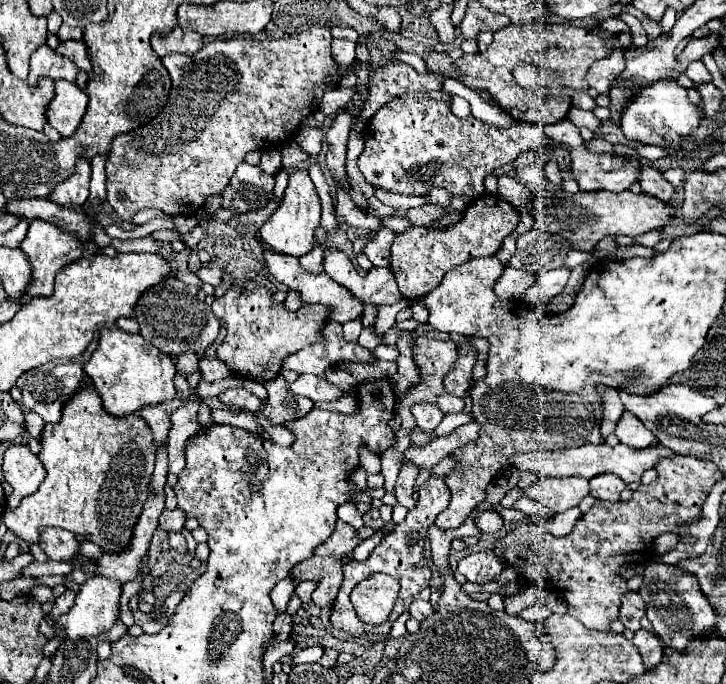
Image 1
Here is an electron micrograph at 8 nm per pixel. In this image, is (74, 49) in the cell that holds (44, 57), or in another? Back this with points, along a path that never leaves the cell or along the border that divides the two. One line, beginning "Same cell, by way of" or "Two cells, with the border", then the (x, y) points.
Two cells, with the border (54, 50), (54, 52), (56, 52), (57, 55), (64, 56), (65, 59), (72, 60), (72, 62), (79, 68), (79, 71)

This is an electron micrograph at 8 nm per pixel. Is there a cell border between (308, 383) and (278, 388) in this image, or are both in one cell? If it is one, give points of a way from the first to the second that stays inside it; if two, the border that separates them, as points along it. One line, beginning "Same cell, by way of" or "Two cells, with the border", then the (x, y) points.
Two cells, with the border (290, 383), (290, 388), (293, 393), (296, 393), (300, 396), (308, 397), (315, 403)

